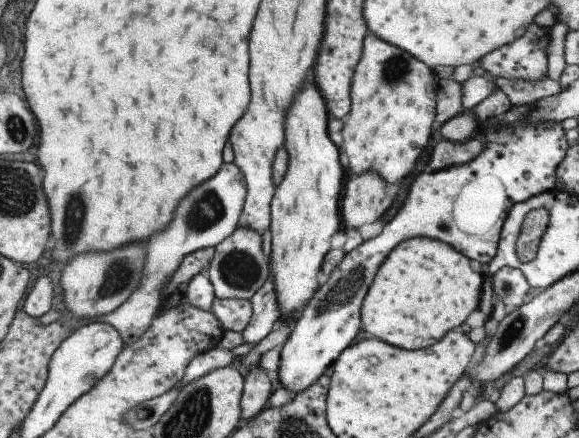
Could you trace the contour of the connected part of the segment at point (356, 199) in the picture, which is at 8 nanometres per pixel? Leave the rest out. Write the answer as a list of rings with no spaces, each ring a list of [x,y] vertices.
[[[369,170],[365,173],[352,174],[346,183],[346,196],[342,201],[342,216],[345,229],[360,228],[362,224],[372,224],[384,216],[384,212],[389,208],[395,198],[388,199],[386,196],[387,180],[378,174],[378,171]]]

